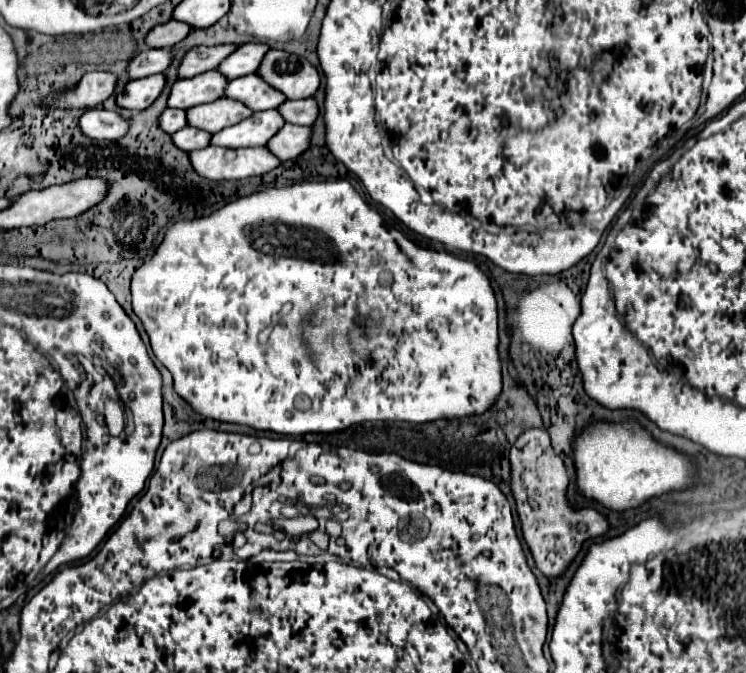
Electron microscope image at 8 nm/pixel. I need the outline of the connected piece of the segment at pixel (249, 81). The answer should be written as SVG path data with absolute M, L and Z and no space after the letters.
M247 74L235 80L229 80L223 96L239 100L251 110L277 108L281 102L285 102L285 96L273 90L269 84L265 84L257 74Z

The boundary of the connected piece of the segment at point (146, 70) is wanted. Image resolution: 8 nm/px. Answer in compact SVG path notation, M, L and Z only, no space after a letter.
M153 48L153 50L145 50L141 54L137 54L135 58L129 60L127 66L127 74L129 78L145 78L151 74L159 74L165 72L169 62L171 62L171 50L167 48Z

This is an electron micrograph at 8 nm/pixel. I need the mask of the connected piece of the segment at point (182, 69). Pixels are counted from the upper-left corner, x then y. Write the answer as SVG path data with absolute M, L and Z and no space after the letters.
M195 46L181 58L179 64L179 78L191 78L207 70L215 70L223 58L227 58L235 46Z

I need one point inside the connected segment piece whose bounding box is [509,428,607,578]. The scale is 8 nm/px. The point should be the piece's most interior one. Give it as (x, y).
(554, 532)

